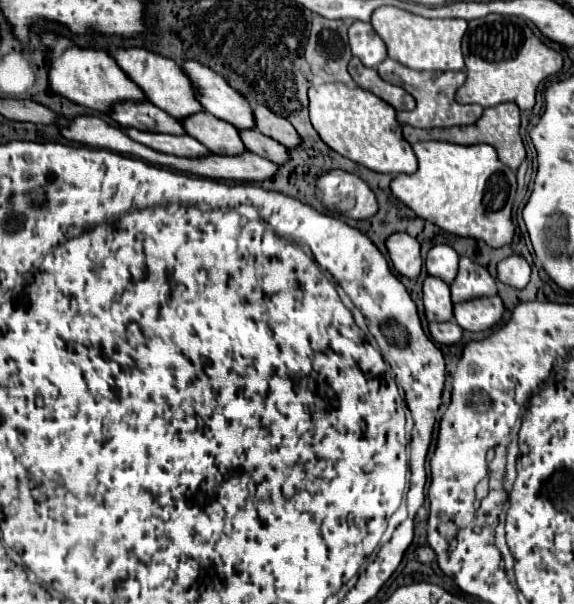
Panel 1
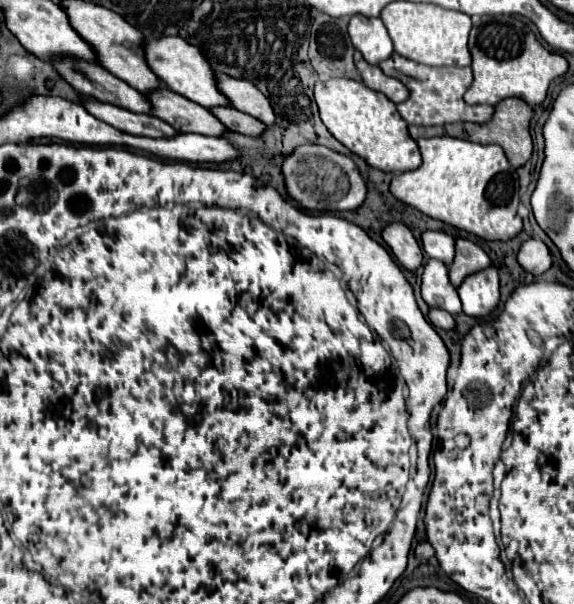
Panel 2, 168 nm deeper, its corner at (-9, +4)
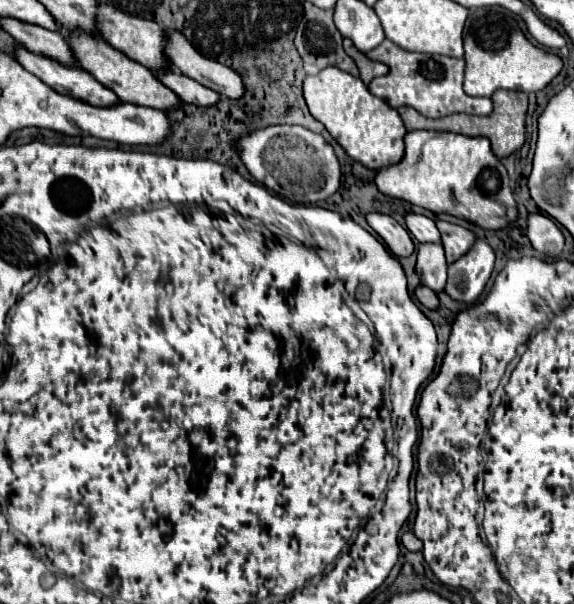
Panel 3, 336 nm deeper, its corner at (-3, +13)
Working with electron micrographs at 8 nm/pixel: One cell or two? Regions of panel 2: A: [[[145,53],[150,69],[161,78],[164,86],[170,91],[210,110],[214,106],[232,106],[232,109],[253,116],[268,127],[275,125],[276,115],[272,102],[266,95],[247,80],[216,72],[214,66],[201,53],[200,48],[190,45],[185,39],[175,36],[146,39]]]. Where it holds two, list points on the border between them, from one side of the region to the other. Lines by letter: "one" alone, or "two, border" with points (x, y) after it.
A: two, border (217, 72), (215, 83), (230, 105)

